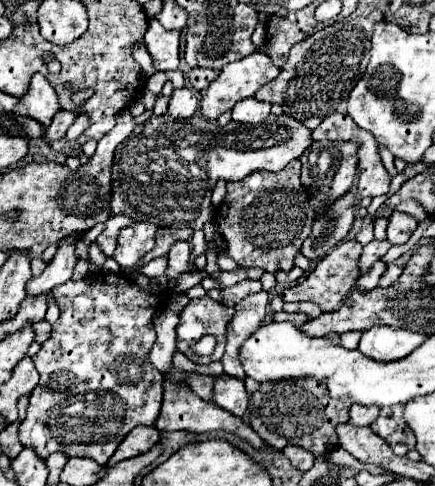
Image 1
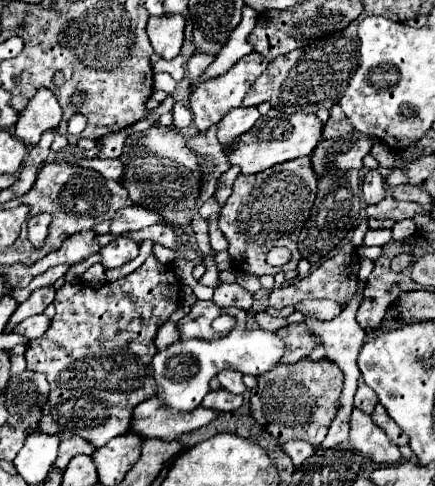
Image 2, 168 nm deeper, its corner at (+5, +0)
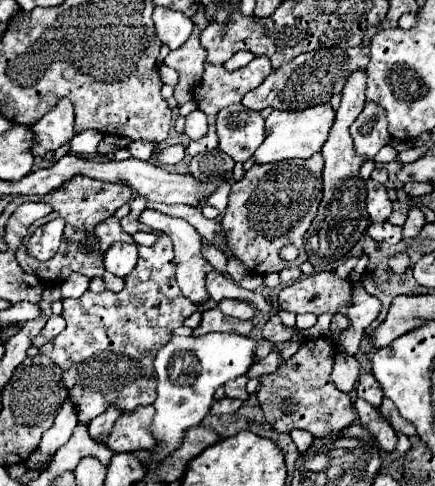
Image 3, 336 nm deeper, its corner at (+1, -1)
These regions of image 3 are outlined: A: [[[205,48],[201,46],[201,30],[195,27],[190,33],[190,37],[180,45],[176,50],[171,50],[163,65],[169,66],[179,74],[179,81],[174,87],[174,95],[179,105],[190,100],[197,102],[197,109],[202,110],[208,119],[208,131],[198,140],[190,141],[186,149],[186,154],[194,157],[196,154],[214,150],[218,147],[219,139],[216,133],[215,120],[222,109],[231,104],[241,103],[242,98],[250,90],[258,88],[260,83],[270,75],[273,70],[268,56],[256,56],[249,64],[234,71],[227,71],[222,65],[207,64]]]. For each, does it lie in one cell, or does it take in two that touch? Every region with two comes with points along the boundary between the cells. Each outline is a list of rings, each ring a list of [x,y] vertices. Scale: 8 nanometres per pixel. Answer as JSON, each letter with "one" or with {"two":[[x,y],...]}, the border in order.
{"A":{"two":[[205,63],[202,68],[201,78],[192,92],[193,98]]}}

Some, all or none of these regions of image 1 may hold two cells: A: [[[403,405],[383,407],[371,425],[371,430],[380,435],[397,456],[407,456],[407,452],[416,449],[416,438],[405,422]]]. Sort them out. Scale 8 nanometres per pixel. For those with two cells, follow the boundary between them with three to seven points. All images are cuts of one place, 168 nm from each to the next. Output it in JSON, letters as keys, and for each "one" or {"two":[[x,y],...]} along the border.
{"A":"one"}

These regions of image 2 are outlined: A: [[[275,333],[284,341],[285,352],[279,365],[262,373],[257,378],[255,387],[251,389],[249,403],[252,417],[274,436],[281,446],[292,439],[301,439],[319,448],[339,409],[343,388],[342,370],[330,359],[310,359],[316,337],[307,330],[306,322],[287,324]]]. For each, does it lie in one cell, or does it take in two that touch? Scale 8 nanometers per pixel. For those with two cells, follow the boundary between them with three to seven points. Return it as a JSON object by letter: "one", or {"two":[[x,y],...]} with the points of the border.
{"A":{"two":[[308,356],[303,356],[292,363],[280,363]]}}

